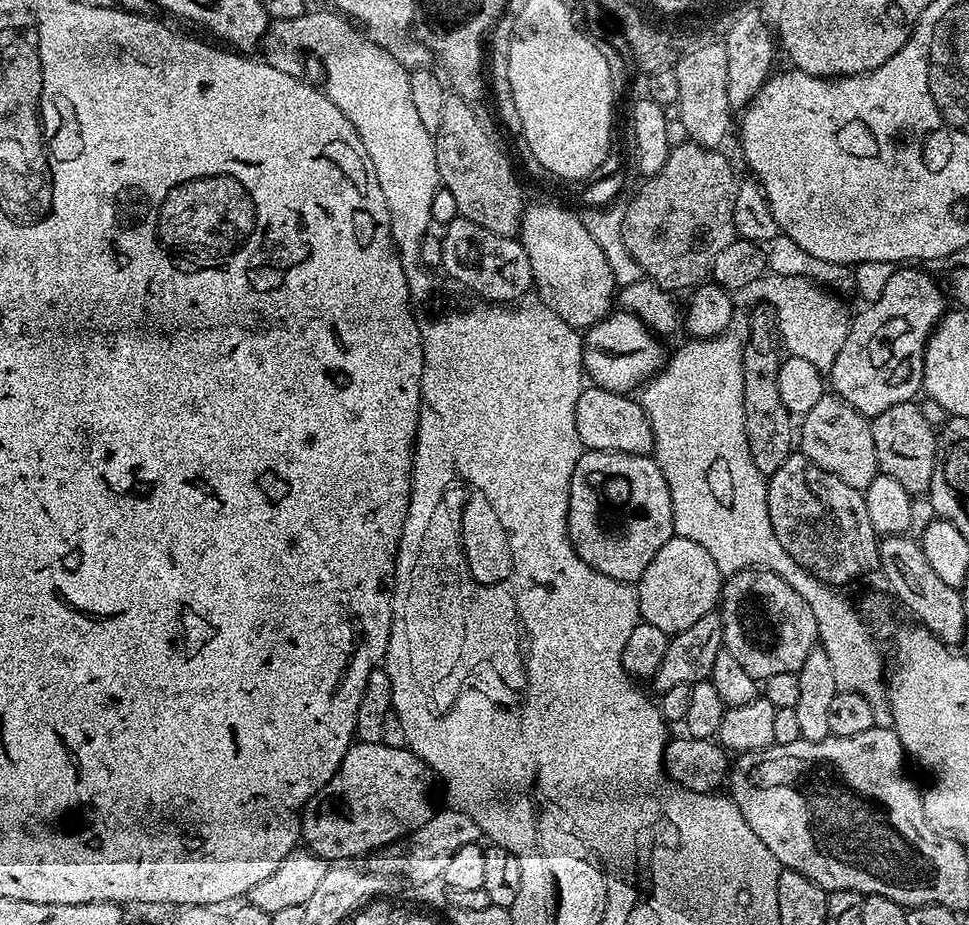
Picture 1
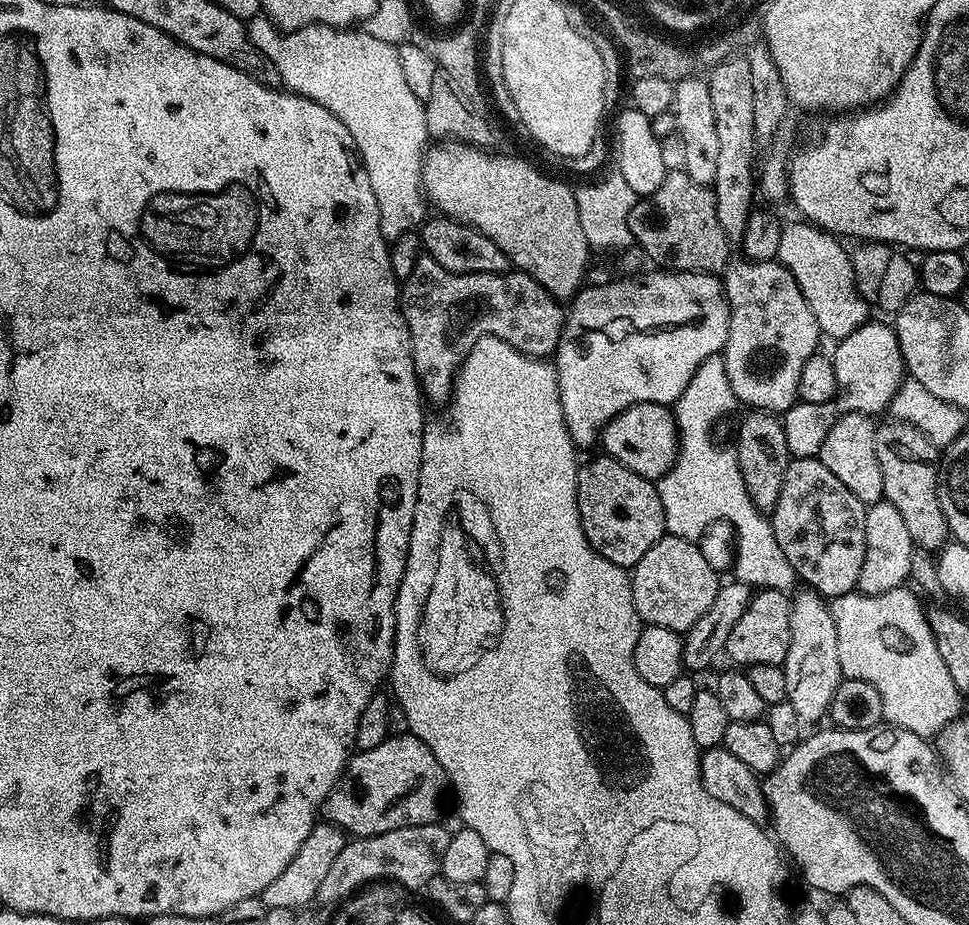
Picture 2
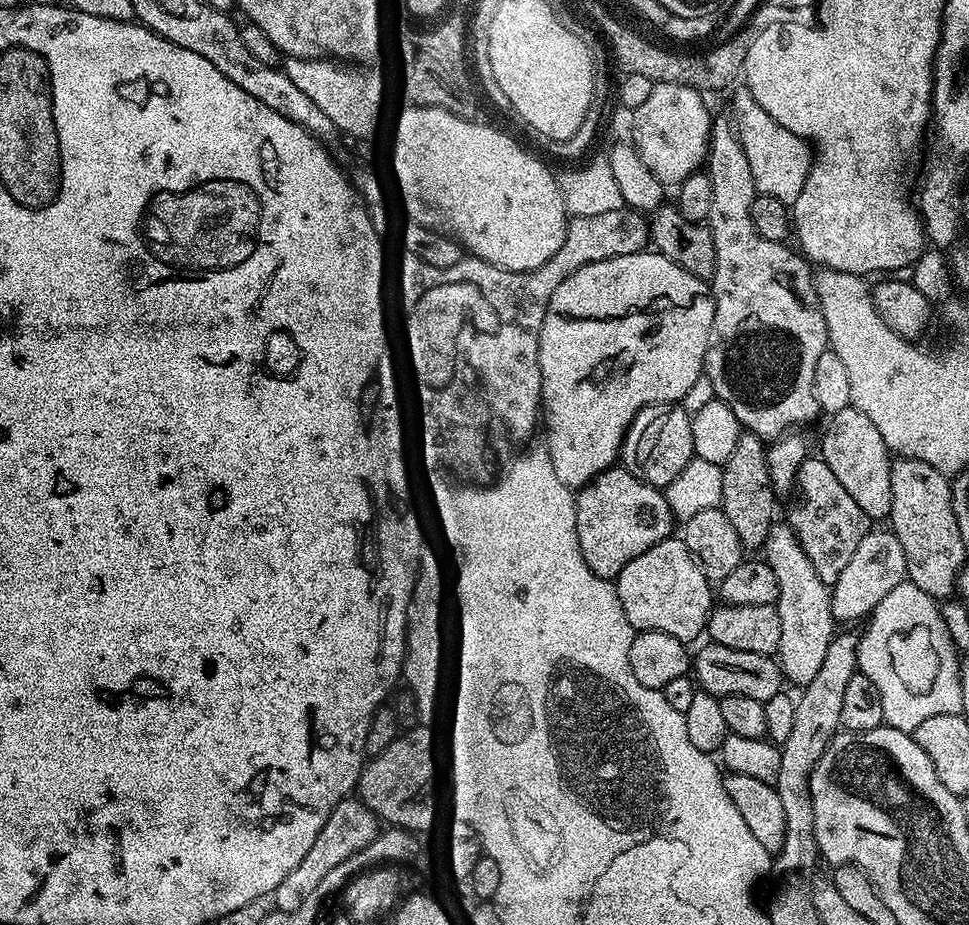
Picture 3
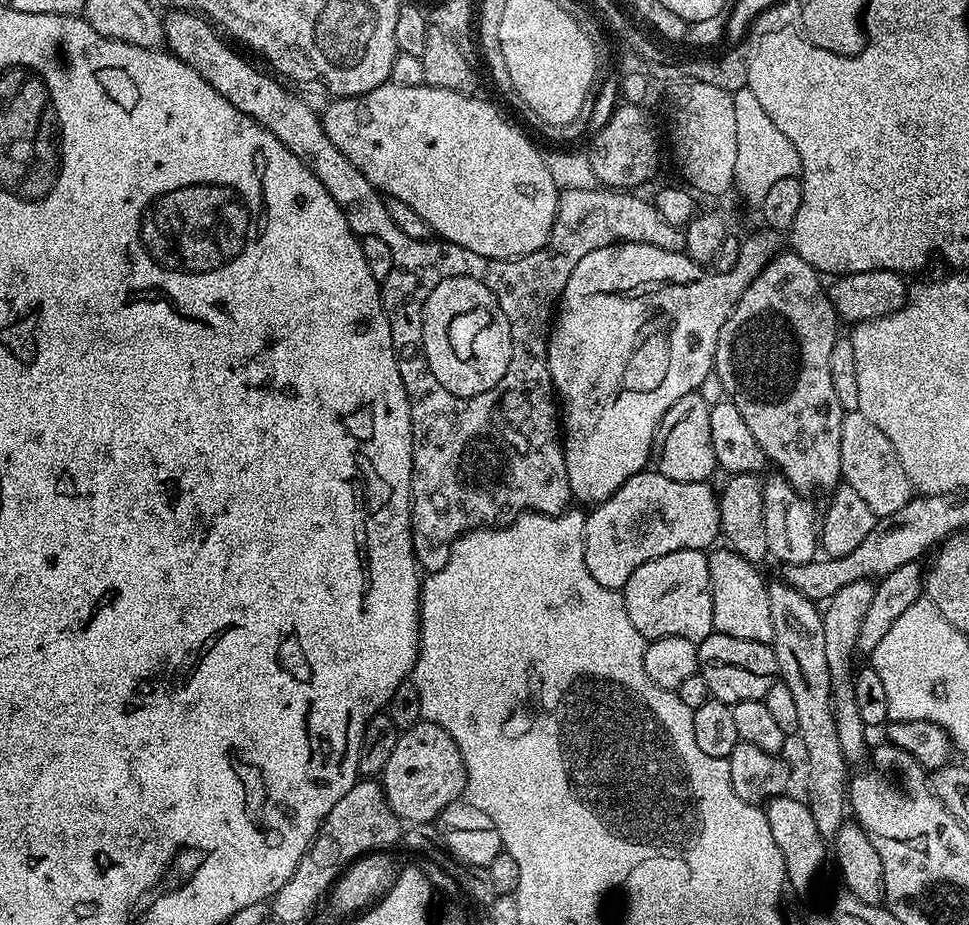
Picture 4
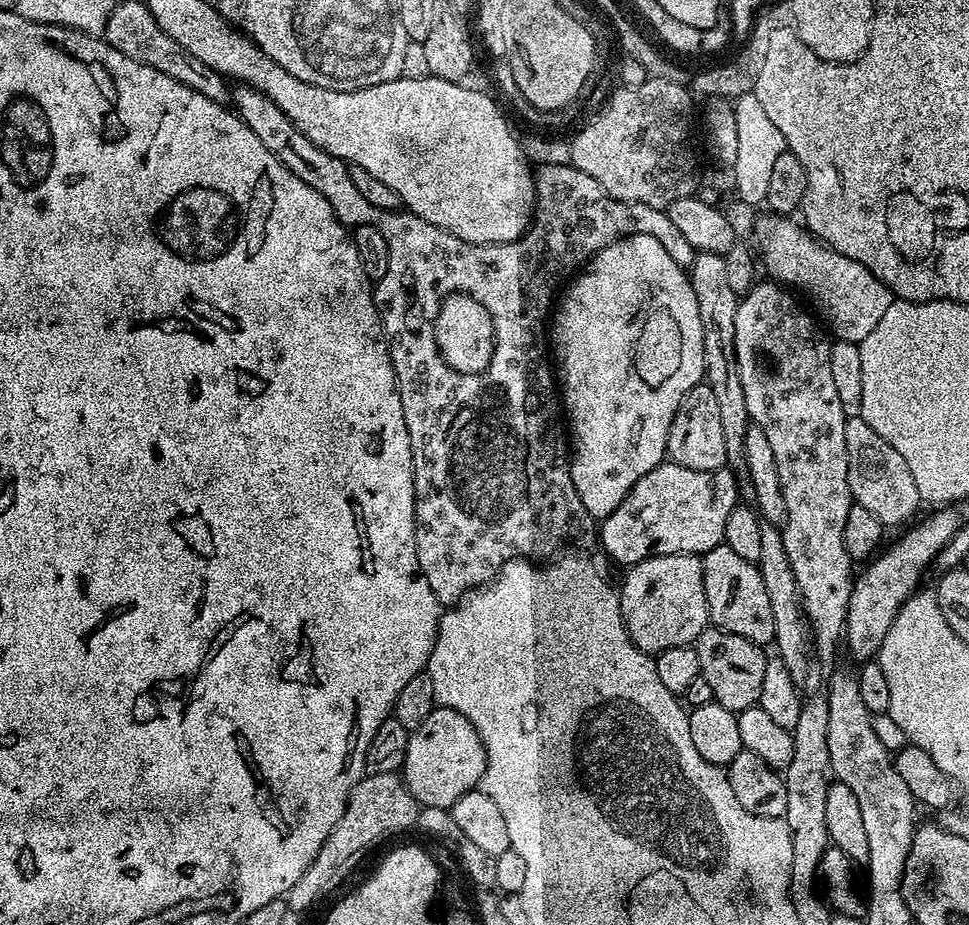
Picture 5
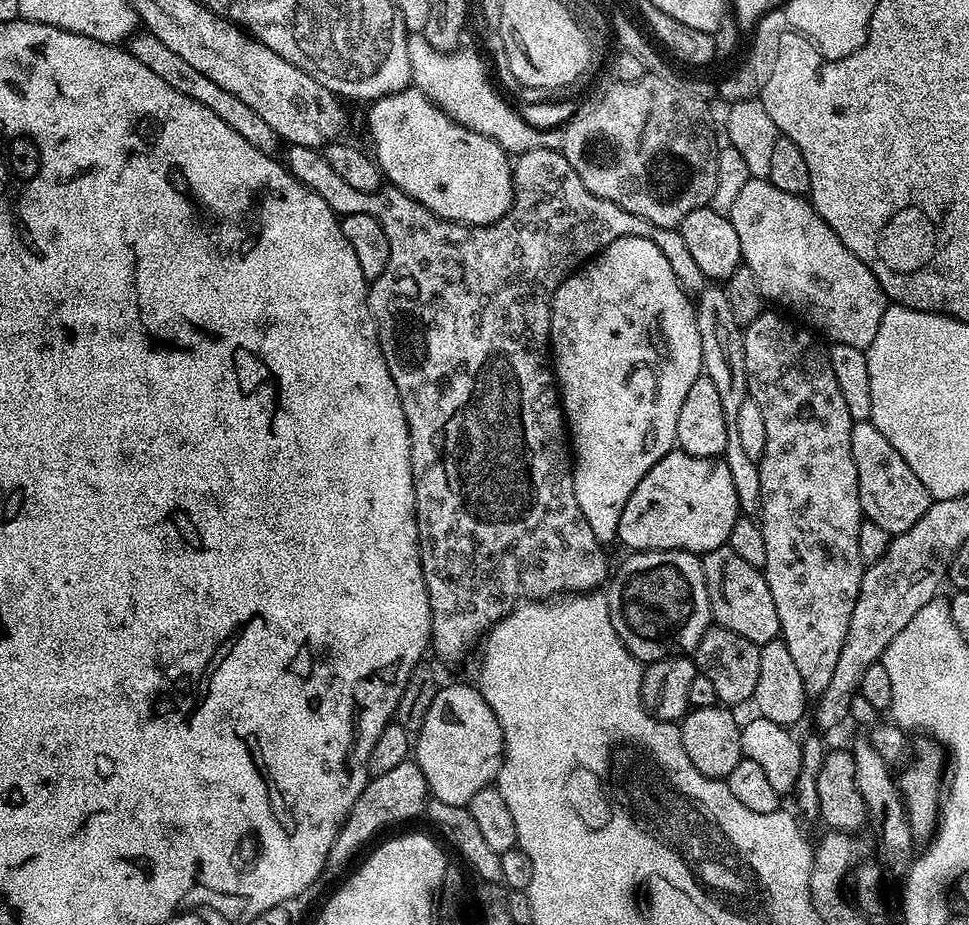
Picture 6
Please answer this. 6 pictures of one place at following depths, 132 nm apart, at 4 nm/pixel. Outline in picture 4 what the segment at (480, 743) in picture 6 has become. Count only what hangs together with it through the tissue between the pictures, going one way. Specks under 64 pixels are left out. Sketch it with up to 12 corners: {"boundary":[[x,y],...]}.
{"boundary":[[425,719],[384,767],[389,806],[439,821],[468,787],[454,738]]}

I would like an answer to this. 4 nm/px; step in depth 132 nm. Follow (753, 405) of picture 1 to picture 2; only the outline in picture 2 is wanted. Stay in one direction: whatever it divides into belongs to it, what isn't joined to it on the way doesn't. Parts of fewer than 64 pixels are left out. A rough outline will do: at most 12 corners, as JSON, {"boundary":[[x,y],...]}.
{"boundary":[[752,410],[736,461],[761,510],[782,494],[790,455],[781,417]]}

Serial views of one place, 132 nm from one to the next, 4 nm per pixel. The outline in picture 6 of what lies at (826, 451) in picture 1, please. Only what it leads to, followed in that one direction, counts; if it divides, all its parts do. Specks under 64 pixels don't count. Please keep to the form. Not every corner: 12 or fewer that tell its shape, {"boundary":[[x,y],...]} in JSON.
{"boundary":[[870,422],[853,423],[861,513],[889,534],[930,497]]}

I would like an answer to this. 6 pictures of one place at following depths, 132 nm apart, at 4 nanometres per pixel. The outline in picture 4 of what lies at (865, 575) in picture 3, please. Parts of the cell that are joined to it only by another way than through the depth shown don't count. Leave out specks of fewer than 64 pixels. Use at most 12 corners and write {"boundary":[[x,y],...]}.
{"boundary":[[871,579],[822,608],[832,713],[848,762],[869,755],[854,702],[852,655],[873,601]]}

